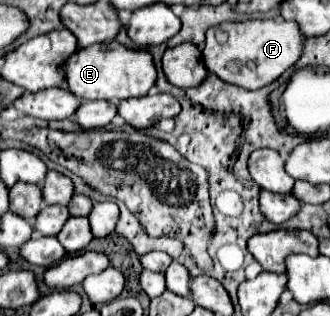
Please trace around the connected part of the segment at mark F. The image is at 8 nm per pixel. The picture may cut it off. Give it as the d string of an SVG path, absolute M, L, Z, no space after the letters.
M250 18L242 22L224 22L206 32L204 42L204 64L208 72L220 76L230 84L238 84L242 88L262 88L282 76L290 66L294 66L302 52L304 40L298 22L284 18Z

